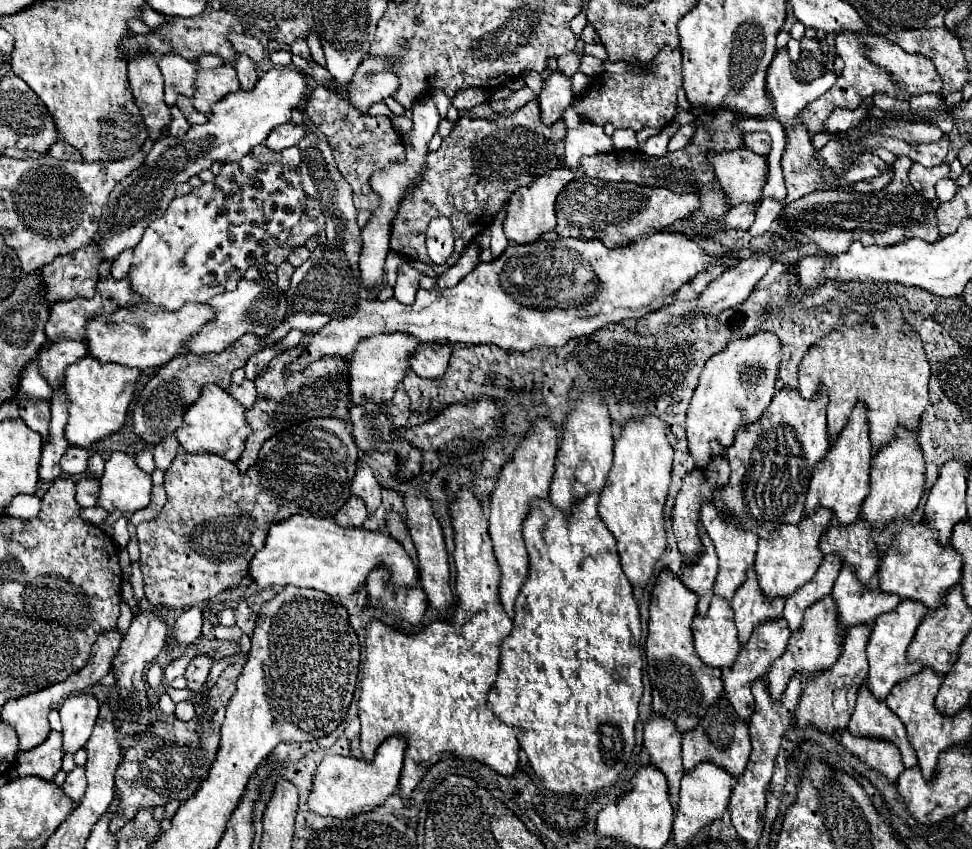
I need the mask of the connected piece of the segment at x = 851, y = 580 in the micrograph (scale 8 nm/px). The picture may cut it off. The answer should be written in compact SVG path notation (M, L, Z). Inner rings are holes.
M850 567L840 569L840 575L832 589L832 597L838 605L838 621L844 631L860 623L872 625L878 615L896 609L896 605L900 603L898 595L888 595L886 591L862 585L852 575Z

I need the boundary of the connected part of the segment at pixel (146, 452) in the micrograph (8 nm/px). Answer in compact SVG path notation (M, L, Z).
M140 449L136 451L136 465L146 471L146 473L152 473L156 469L154 465L154 457L152 457L152 449Z

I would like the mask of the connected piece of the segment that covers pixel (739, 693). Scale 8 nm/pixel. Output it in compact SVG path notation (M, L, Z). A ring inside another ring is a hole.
M776 619L776 623L764 623L764 627L756 627L756 631L752 631L752 639L748 639L748 643L740 649L738 659L732 667L724 667L722 671L722 681L724 681L724 691L728 695L728 701L732 703L732 707L736 709L736 713L748 721L752 711L754 711L754 699L750 693L750 687L756 679L766 677L770 665L774 663L774 659L778 659L778 655L782 655L782 651L786 649L788 637L792 633L788 631L788 623L784 623L784 619Z

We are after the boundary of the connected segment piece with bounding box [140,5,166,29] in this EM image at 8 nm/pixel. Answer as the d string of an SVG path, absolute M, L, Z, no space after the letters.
M144 5L144 11L140 13L140 21L144 21L150 29L156 29L156 27L160 27L166 21L166 17L164 15L158 15L152 7Z

